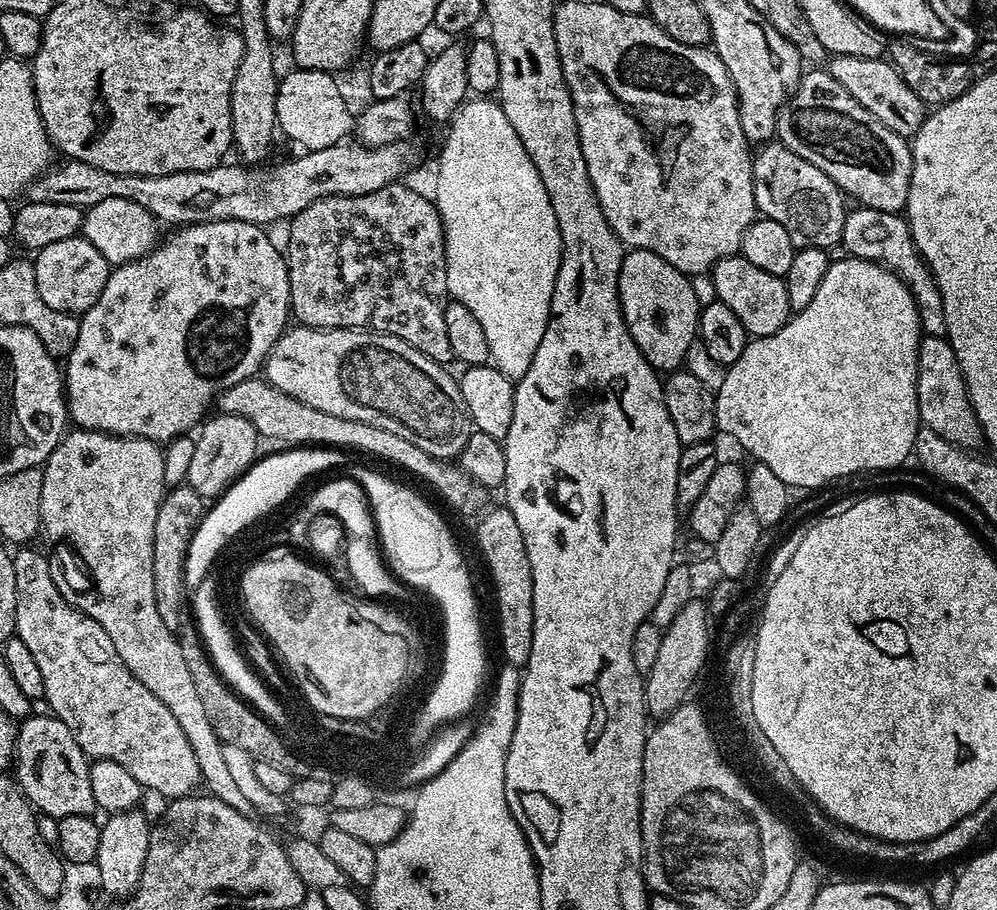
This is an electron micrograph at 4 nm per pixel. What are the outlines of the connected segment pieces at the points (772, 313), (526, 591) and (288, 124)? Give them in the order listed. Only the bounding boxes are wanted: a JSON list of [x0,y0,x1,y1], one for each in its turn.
[[710,254,792,337],[476,506,534,666],[275,68,354,151]]

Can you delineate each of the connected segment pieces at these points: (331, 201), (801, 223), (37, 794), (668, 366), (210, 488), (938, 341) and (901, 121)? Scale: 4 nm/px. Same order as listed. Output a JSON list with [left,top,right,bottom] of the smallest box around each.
[[286,182,454,366],[752,142,845,250],[14,714,97,820],[618,248,702,374],[186,415,262,498],[916,336,981,450],[826,56,926,138]]

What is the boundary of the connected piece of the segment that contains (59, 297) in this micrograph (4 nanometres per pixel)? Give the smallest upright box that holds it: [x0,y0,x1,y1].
[35,235,110,314]

